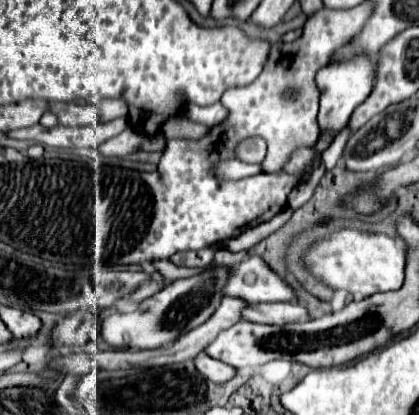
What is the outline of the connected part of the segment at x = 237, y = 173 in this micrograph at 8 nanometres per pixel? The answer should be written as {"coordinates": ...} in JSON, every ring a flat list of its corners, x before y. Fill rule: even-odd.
{"coordinates":[[221,160,215,164,215,176,219,180,239,180,259,172,261,172,259,164,245,164,239,160]]}

